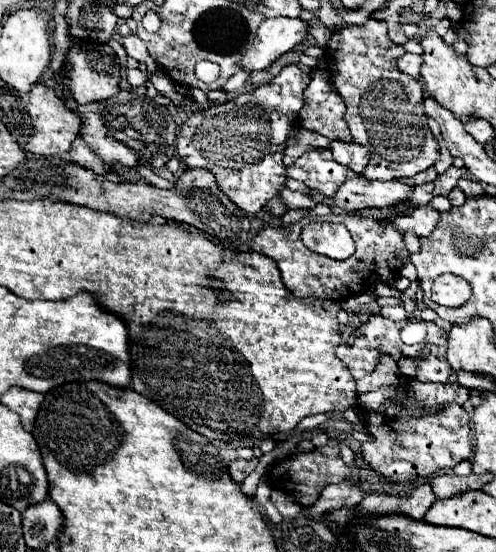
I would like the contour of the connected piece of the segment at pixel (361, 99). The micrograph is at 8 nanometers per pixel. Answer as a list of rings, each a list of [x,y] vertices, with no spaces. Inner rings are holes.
[[[379,20],[335,30],[325,50],[331,82],[347,106],[345,118],[353,140],[363,144],[371,156],[383,156],[381,168],[369,160],[365,168],[369,174],[363,172],[365,178],[395,180],[403,176],[415,176],[433,166],[439,158],[439,146],[433,136],[429,140],[415,140],[429,136],[427,130],[423,130],[423,126],[427,126],[427,116],[423,112],[423,86],[421,82],[415,82],[415,78],[407,78],[407,74],[397,70],[393,60],[403,54],[403,46],[391,42],[387,24]],[[393,162],[397,166],[401,164],[403,170],[393,170]]]

